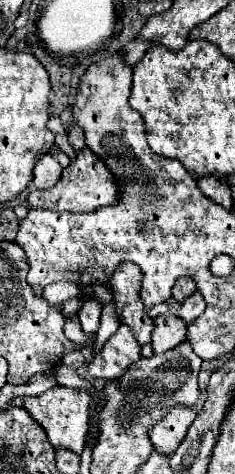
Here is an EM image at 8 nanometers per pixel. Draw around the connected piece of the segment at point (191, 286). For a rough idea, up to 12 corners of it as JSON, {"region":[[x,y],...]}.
{"region":[[190,276],[178,278],[172,296],[182,300],[196,292],[196,282]]}

